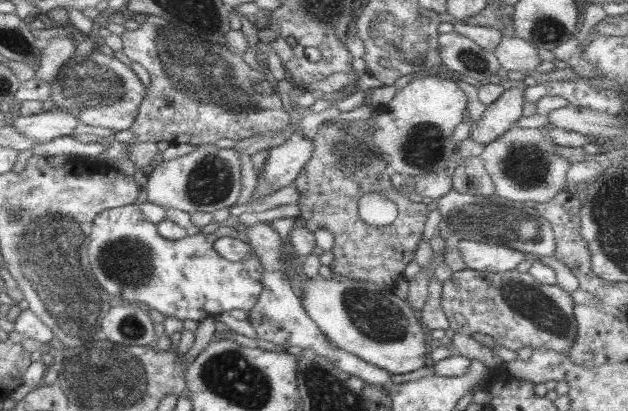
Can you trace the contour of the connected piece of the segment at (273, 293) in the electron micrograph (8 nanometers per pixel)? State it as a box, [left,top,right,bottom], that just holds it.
[246,269,391,387]

